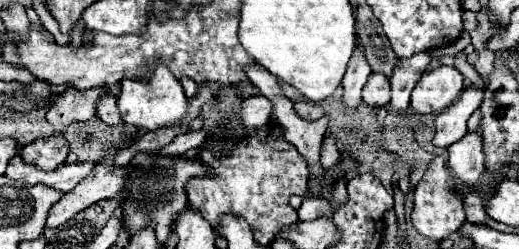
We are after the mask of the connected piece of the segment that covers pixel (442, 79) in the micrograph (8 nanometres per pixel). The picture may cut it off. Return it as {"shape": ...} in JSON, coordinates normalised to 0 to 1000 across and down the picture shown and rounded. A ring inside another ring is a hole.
{"shape":[[[850,261],[815,301],[792,373],[792,446],[803,462],[850,454],[869,430],[892,365],[892,301],[877,269]]]}

